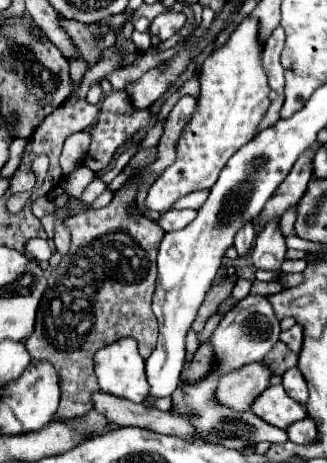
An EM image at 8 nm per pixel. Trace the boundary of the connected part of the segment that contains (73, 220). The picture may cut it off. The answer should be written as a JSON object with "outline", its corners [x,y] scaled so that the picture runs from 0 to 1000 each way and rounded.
{"outline":[[[560,207],[505,259],[498,289],[474,315],[480,341],[431,359],[394,393],[352,415],[333,445],[303,454],[260,454],[211,467],[193,484],[217,501],[217,536],[168,583],[144,587],[150,622],[119,657],[107,717],[83,730],[76,752],[101,782],[156,782],[187,838],[187,873],[168,894],[174,907],[229,903],[278,886],[278,847],[303,842],[284,803],[284,765],[303,747],[358,734],[364,726],[407,726],[425,739],[425,765],[450,773],[480,747],[480,691],[462,670],[462,639],[480,605],[480,536],[498,514],[498,492],[413,458],[419,415],[474,393],[474,384],[535,346],[535,311],[572,251],[596,238],[596,212]]]}

